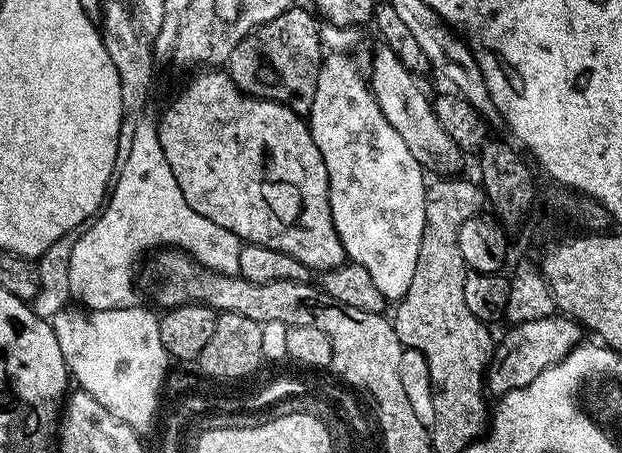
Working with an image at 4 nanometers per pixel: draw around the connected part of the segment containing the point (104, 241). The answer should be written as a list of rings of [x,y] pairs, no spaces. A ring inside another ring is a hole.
[[[150,114],[142,115],[136,122],[136,135],[132,137],[128,158],[117,169],[104,207],[82,234],[72,246],[68,286],[71,297],[91,312],[128,308],[135,303],[136,265],[143,259],[142,252],[177,246],[193,256],[203,269],[232,277],[237,277],[240,270],[243,241],[224,230],[224,226],[216,226],[216,222],[204,218],[204,214],[196,214],[196,210],[184,202],[184,194],[180,194],[180,186],[176,186],[176,177],[160,146],[157,119]]]

